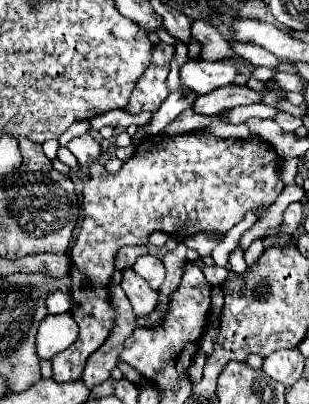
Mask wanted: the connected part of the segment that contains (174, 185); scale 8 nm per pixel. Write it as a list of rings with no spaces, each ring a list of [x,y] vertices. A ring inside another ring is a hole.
[[[184,133],[184,135],[150,135],[144,137],[138,145],[130,161],[122,165],[116,175],[106,173],[102,163],[92,163],[90,179],[84,185],[84,221],[80,233],[72,245],[70,257],[70,277],[72,277],[72,297],[74,309],[72,317],[80,327],[78,339],[62,353],[52,359],[56,383],[78,381],[86,359],[92,351],[96,351],[112,331],[114,309],[108,301],[108,279],[114,271],[114,255],[122,245],[146,245],[148,235],[152,231],[166,231],[170,235],[180,233],[180,237],[188,237],[198,231],[220,231],[226,233],[238,221],[242,221],[244,213],[252,207],[268,207],[282,191],[282,183],[278,179],[278,163],[282,159],[276,155],[272,145],[264,141],[244,141],[244,139],[218,139],[208,133]]]

